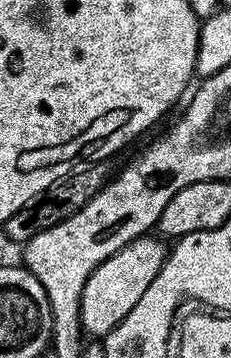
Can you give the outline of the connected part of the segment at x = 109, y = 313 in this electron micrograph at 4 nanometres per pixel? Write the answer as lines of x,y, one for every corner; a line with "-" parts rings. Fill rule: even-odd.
141,236
130,240
114,256
102,260
98,268
86,280
86,288
82,288
80,297
80,324
85,335
93,339
103,339
105,334
109,334
126,316
130,316
130,308
142,300
142,295
146,288
162,272
162,264
166,257
166,246
159,237

